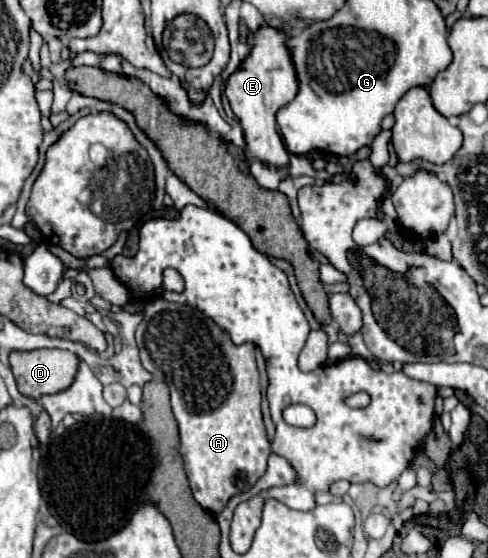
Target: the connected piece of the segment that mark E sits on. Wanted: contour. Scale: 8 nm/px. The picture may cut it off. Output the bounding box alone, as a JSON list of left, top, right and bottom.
[225,26,299,166]

